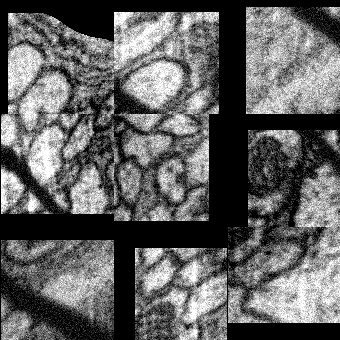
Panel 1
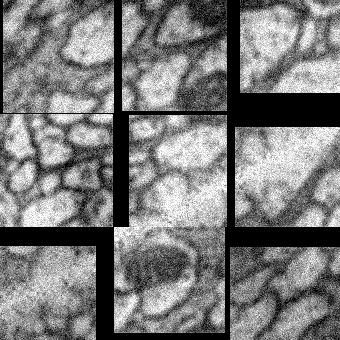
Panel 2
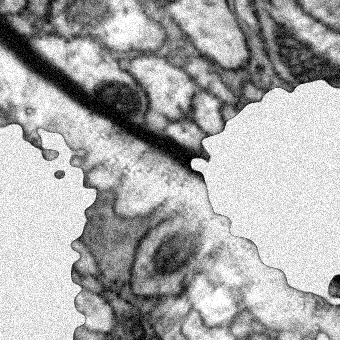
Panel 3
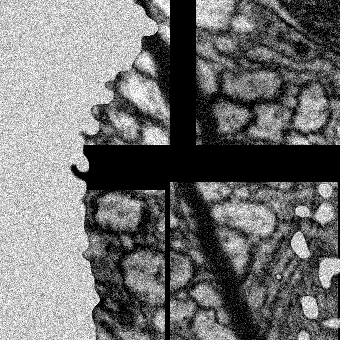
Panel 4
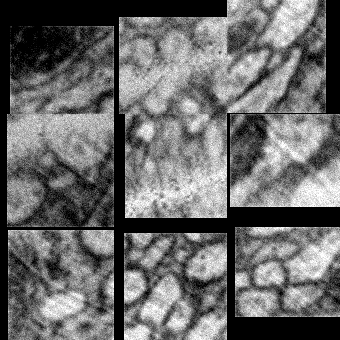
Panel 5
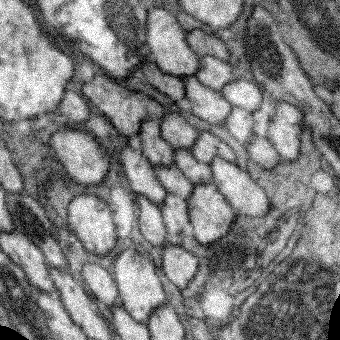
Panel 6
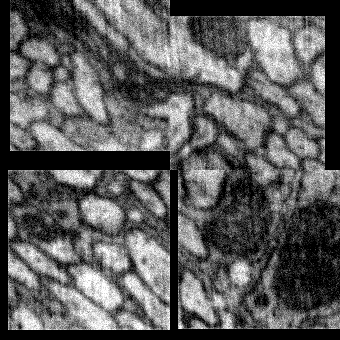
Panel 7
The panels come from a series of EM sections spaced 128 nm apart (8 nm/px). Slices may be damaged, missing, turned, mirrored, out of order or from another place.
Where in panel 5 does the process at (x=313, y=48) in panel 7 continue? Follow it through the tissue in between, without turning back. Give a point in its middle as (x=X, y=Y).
(x=278, y=250)

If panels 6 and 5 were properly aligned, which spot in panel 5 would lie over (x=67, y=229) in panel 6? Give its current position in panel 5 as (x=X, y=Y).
(x=229, y=22)

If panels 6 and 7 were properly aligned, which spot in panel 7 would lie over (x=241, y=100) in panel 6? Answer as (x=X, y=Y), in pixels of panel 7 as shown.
(x=55, y=65)

